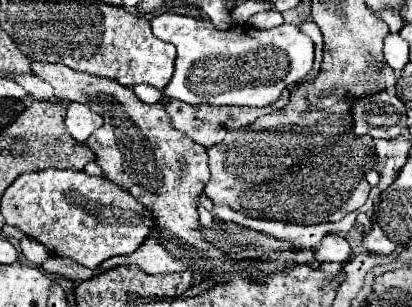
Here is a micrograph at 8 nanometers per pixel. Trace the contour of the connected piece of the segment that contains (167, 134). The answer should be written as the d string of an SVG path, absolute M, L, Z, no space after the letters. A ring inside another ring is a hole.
M33 63L33 73L53 85L57 99L85 103L93 111L101 113L103 119L111 119L111 127L115 125L117 133L95 135L93 137L95 143L91 139L85 141L85 145L95 153L95 163L101 167L103 177L113 181L123 191L129 191L153 215L151 233L135 253L111 257L95 269L87 269L65 257L49 255L49 259L41 265L47 273L55 273L71 281L87 281L113 267L135 263L139 265L139 269L143 269L149 275L191 271L191 273L201 273L207 279L219 275L221 277L241 275L243 279L249 281L263 281L267 273L261 273L257 269L237 271L237 265L241 263L239 259L229 259L225 257L223 251L215 249L215 245L203 241L197 203L209 181L207 149L203 145L195 145L195 141L189 141L185 133L179 133L179 129L171 125L171 119L167 117L167 109L163 103L153 103L153 105L141 103L129 87L123 87L117 81L81 73L63 65ZM131 151L135 151L135 155L131 155Z

